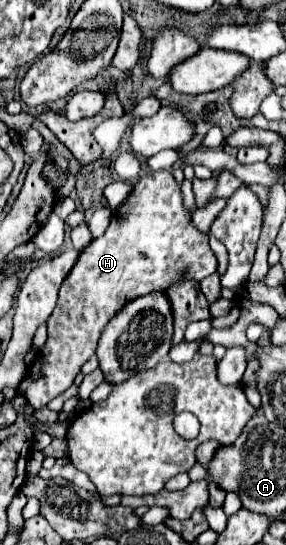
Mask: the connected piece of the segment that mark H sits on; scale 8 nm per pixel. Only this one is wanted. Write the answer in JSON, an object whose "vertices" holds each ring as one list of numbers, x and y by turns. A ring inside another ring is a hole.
{"vertices":[[171,171,141,175,129,199,113,213,107,231,99,239,91,241,91,245,85,251,81,251,75,267,61,283,57,307,47,321,49,337,43,349,39,351,39,357,35,357,33,365,27,367,27,373,17,387,17,393,23,395,33,409,45,407,51,399,55,399,57,395,61,395,65,389,73,385,83,363,91,355,95,355,97,341,103,327,113,319,115,313,119,313,125,307,127,301,135,299,137,295,147,295,151,291,165,291,181,275,201,281,213,275,215,271,217,271,217,257,209,247,209,237,193,227,191,213,185,211,181,203,181,189,175,183]]}

